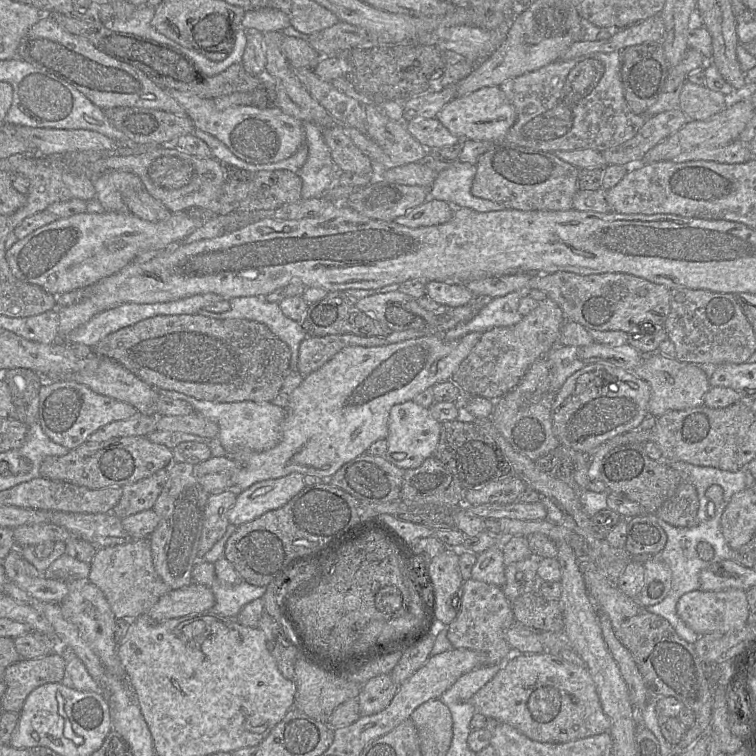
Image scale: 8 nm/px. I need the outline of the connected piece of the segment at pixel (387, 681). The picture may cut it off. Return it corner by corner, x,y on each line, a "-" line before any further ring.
381,674
368,680
357,697
360,716
372,715
385,709
398,688
390,674

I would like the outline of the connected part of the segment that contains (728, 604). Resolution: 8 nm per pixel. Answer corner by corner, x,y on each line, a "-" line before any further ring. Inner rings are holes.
732,588
723,591
695,590
686,593
678,601
677,613
689,628
702,636
712,632
727,633
742,629
750,621
751,610
746,592

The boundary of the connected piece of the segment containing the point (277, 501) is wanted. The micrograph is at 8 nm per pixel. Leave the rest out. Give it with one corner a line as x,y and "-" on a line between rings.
293,472
254,483
237,494
235,505
228,514
229,523
240,526
282,507
305,487
303,478
303,474

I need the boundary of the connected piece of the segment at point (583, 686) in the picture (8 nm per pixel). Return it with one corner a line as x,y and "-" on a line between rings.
547,651
520,653
509,660
474,694
472,703
475,712
509,724
529,739
538,742
564,743
604,732
610,733
610,719
603,711
596,685
587,667
575,665

